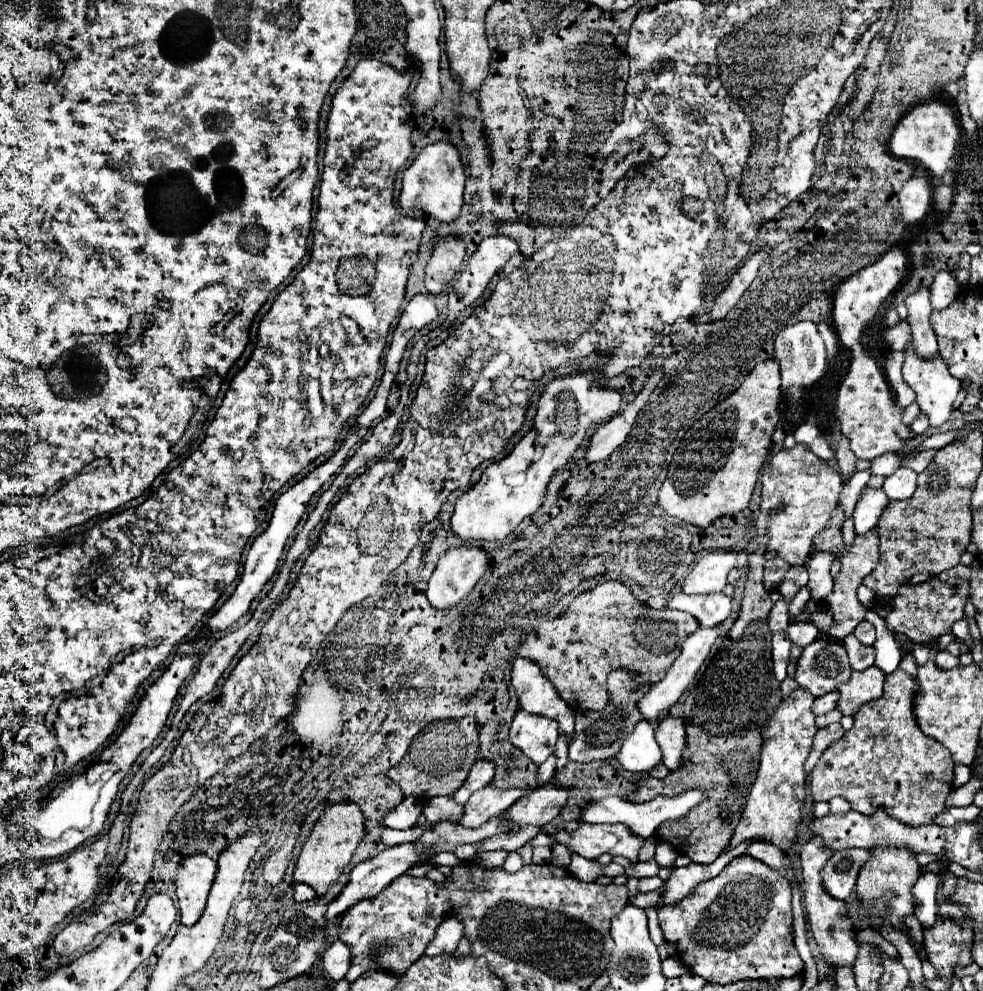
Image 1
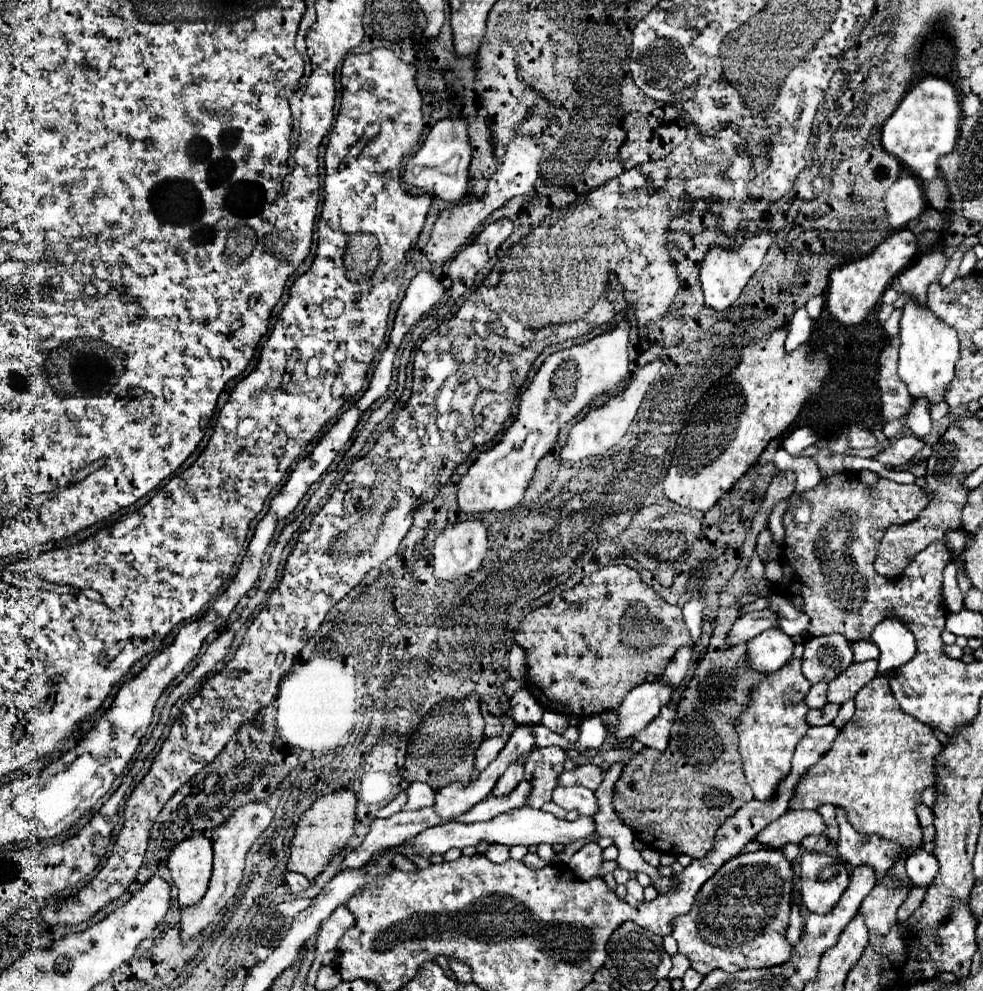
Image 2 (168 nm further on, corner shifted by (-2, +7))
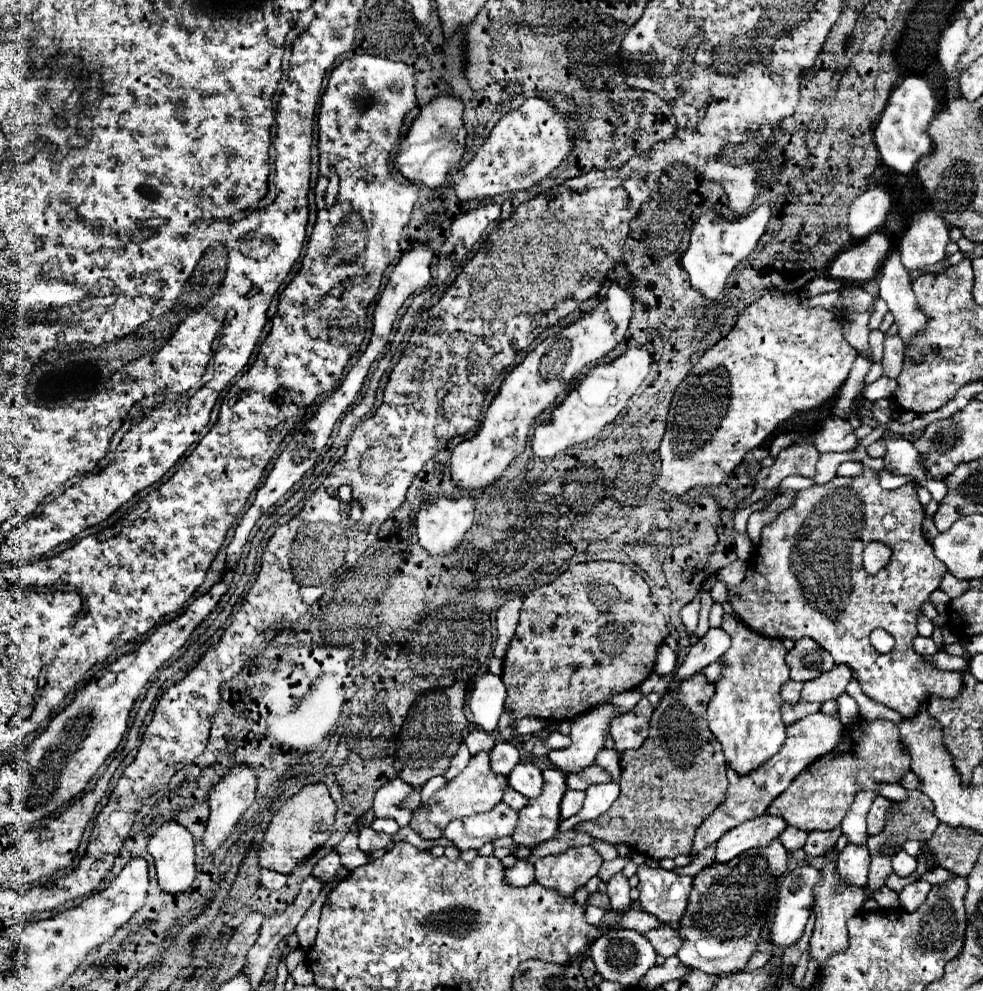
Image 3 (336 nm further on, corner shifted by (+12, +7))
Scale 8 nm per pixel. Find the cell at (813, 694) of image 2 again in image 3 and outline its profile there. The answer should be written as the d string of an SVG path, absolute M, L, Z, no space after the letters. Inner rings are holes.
M788 680L782 688L782 700L784 702L790 702L790 704L796 704L800 702L800 692L802 692L802 682L794 682L794 680Z

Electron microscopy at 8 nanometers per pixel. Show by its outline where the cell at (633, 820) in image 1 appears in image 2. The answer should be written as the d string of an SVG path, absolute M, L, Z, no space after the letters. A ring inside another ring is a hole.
M556 786L552 792L552 802L564 810L578 810L580 816L594 816L598 810L594 792L582 786Z

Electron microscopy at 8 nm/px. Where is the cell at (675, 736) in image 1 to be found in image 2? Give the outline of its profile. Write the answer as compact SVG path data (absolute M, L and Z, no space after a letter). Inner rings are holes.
M670 706L662 708L662 712L636 736L636 740L648 748L656 748L656 750L664 752L668 748L668 738L670 738L674 714L676 712Z

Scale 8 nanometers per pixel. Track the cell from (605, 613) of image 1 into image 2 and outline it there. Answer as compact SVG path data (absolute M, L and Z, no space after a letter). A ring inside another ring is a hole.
M606 566L606 568L600 568L598 572L592 572L592 574L584 576L574 588L556 594L550 604L540 606L540 608L534 608L532 612L528 612L524 616L524 620L520 622L520 628L516 632L516 642L526 652L526 666L528 666L528 670L526 670L526 688L532 692L532 696L546 710L556 710L556 712L562 712L562 714L574 716L574 718L580 718L580 716L582 718L590 718L590 716L596 716L596 714L614 710L624 700L626 692L630 692L630 688L636 688L638 684L646 682L646 676L648 674L660 676L666 670L666 664L674 656L676 648L690 642L690 634L688 634L688 628L686 628L684 620L682 620L682 608L672 606L664 598L660 598L648 584L644 584L644 580L640 578L640 574L636 570L632 570L630 566Z

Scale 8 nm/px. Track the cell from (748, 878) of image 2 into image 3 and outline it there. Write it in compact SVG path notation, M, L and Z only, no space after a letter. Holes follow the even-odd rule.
M780 840L768 848L740 854L726 864L714 864L694 876L686 912L678 922L682 940L678 960L706 974L730 974L748 966L756 954L760 932L766 926L778 892L778 876L786 872L788 854Z

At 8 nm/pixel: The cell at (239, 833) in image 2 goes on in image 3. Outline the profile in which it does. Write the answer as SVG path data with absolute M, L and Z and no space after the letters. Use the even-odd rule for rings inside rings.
M236 766L230 770L224 780L220 780L212 792L210 792L210 818L206 824L206 832L202 836L202 850L204 852L216 852L224 844L224 840L230 836L230 832L236 828L238 820L244 816L244 812L252 806L254 802L254 792L256 792L256 774L248 766Z

